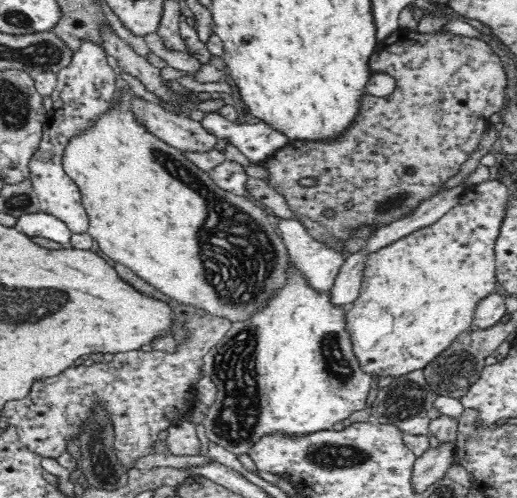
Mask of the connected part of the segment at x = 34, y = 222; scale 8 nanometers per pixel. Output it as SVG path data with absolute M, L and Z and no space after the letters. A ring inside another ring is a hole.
M30 213L18 218L17 226L27 236L46 237L56 243L69 246L71 243L71 231L61 219L44 213Z

